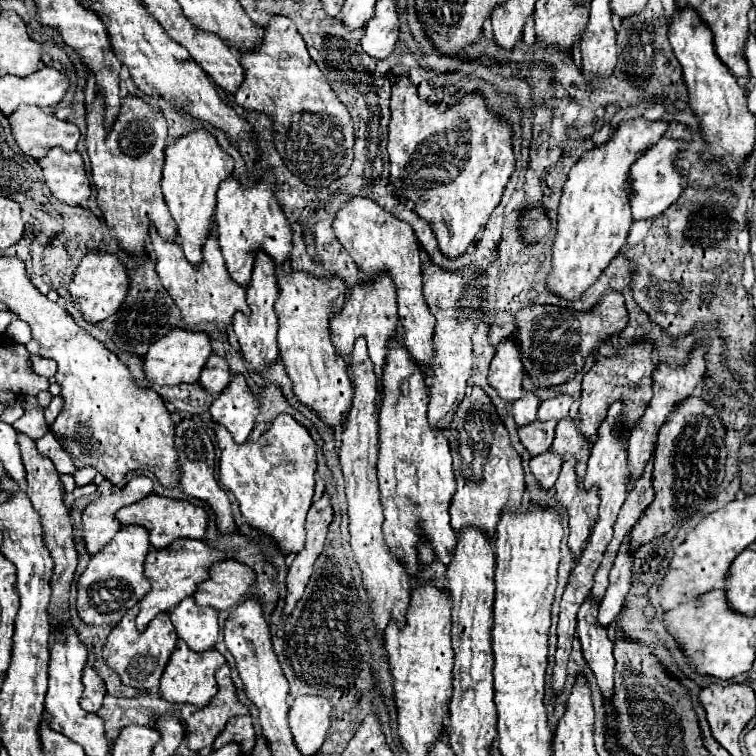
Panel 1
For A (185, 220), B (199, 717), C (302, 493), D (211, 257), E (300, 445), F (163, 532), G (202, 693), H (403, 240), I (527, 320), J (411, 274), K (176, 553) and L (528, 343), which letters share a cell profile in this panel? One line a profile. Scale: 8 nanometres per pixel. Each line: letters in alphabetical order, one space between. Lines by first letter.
A
B
C E
D
F
G
H J
I L
K

